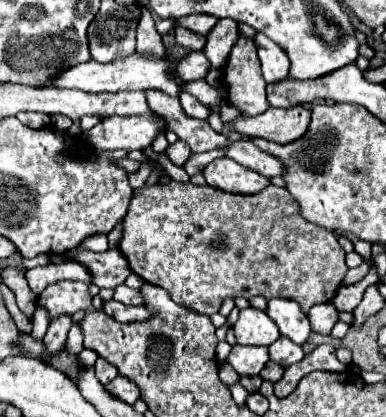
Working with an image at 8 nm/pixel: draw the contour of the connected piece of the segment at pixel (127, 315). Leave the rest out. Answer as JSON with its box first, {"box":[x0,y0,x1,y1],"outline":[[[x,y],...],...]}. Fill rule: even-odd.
{"box":[103,300,151,322],"outline":[[[109,300],[103,304],[103,312],[113,316],[119,322],[139,322],[139,320],[151,320],[151,312],[145,306],[125,306],[121,302]]]}

